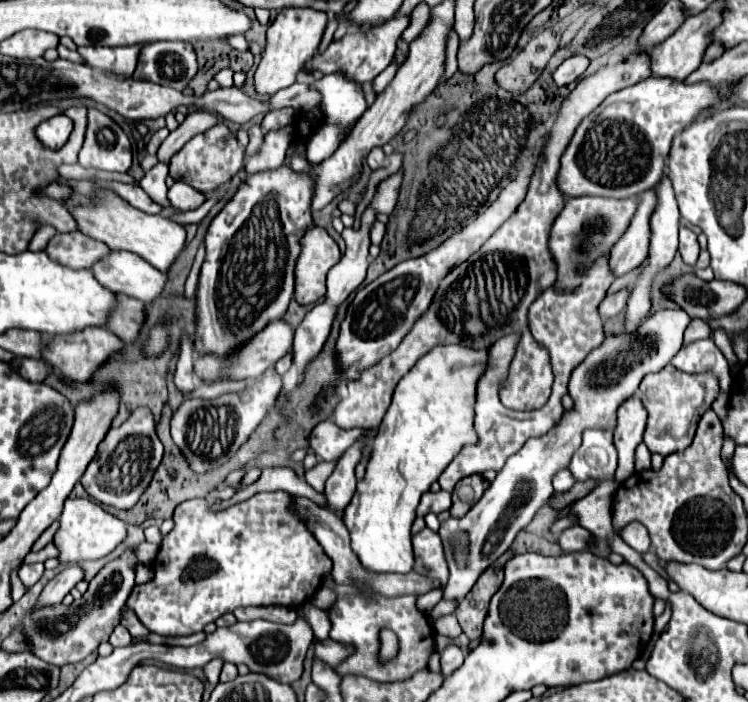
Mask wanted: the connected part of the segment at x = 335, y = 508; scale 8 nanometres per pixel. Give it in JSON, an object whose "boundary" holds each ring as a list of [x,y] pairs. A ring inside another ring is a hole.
{"boundary":[[[364,442],[354,444],[352,448],[348,448],[342,456],[342,460],[338,462],[336,470],[332,472],[332,476],[326,480],[326,510],[328,512],[340,512],[346,508],[346,504],[350,504],[352,496],[354,496],[354,488],[356,488],[356,476],[354,476],[354,466],[360,460],[360,450],[362,450]]]}

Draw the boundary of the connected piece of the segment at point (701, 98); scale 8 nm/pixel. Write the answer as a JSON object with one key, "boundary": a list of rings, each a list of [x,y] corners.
{"boundary":[[[650,76],[630,88],[610,94],[590,116],[576,128],[570,144],[562,154],[558,170],[558,190],[564,196],[606,196],[630,198],[652,190],[662,178],[672,138],[694,122],[702,108],[718,102],[728,88],[718,96],[710,96],[706,84],[674,84],[674,80],[658,80]]]}

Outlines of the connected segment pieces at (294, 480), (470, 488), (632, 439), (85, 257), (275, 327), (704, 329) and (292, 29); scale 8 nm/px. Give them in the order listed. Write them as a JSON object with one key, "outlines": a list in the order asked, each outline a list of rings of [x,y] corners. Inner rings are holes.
{"outlines":[[[[276,466],[276,468],[264,468],[262,476],[258,482],[252,484],[252,488],[258,488],[258,492],[274,492],[274,490],[282,490],[282,492],[290,492],[292,496],[306,496],[310,500],[314,500],[318,506],[322,506],[322,494],[316,494],[306,480],[302,480],[292,468],[286,466]]],[[[474,474],[474,476],[466,476],[462,478],[454,492],[452,492],[452,508],[450,508],[450,514],[452,516],[464,516],[466,510],[470,510],[476,502],[478,502],[478,496],[482,496],[482,492],[488,488],[488,480],[482,478],[480,474]]],[[[638,394],[622,402],[618,408],[618,422],[614,428],[614,446],[618,450],[616,480],[626,480],[634,474],[634,450],[642,442],[646,426],[646,410],[638,400]]],[[[82,232],[70,234],[56,234],[50,244],[46,246],[48,256],[54,256],[60,264],[66,264],[74,270],[92,268],[96,262],[108,256],[110,248]]],[[[278,320],[278,322],[270,322],[264,332],[260,332],[258,336],[254,336],[254,340],[250,340],[250,344],[246,344],[246,348],[242,352],[234,352],[230,358],[218,358],[218,356],[198,356],[194,358],[194,372],[200,380],[212,384],[216,380],[244,380],[244,378],[258,378],[262,376],[268,368],[272,368],[280,358],[284,358],[288,352],[292,352],[292,342],[294,342],[294,326]]],[[[692,320],[684,332],[684,344],[690,344],[702,338],[710,338],[710,328],[706,326],[704,320]]],[[[284,8],[268,28],[268,44],[262,54],[262,62],[254,74],[254,88],[262,96],[272,96],[278,90],[292,86],[298,72],[312,60],[322,40],[328,16],[324,12],[310,12],[304,8]]]]}

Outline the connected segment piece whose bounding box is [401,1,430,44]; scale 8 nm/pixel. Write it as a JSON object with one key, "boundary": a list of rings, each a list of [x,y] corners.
{"boundary":[[[424,1],[420,2],[412,11],[410,24],[401,35],[401,39],[408,44],[412,42],[426,26],[429,16],[429,6]]]}

